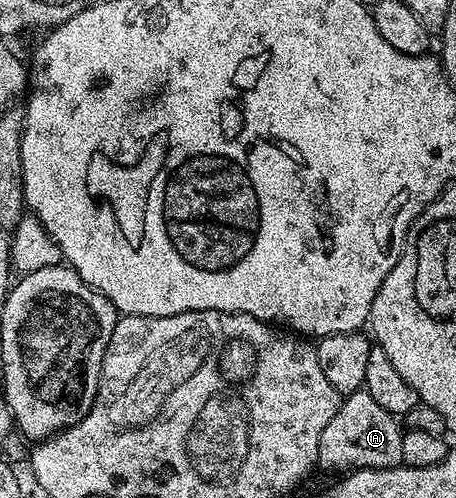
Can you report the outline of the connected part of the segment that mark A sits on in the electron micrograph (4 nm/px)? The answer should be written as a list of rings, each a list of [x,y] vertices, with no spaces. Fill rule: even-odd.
[[[349,393],[334,411],[334,419],[326,423],[322,439],[318,439],[318,465],[324,469],[369,469],[394,467],[402,462],[402,439],[405,430],[401,422],[386,407],[381,407],[369,393]]]

